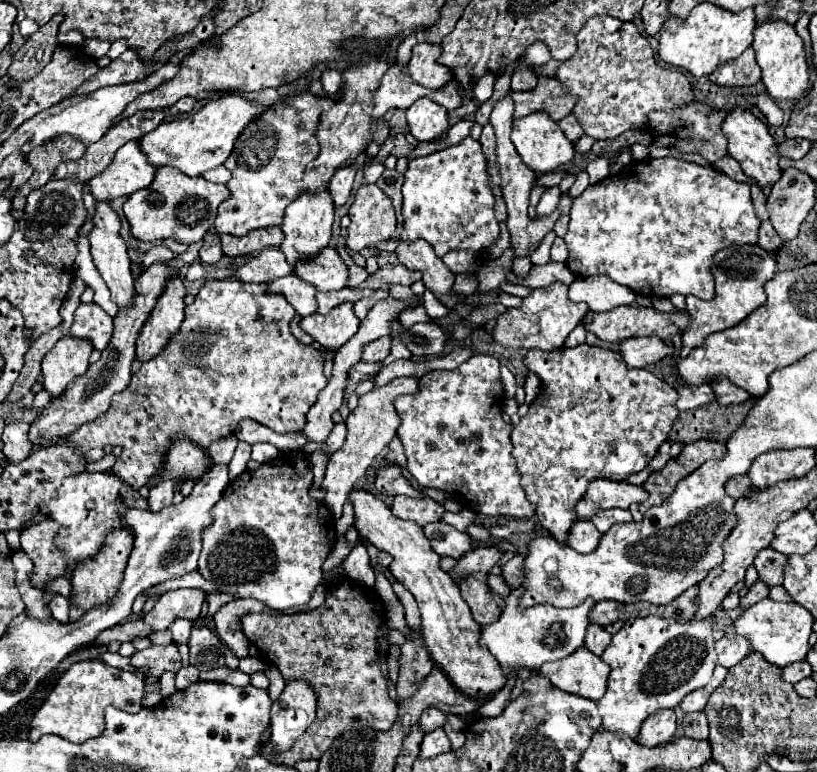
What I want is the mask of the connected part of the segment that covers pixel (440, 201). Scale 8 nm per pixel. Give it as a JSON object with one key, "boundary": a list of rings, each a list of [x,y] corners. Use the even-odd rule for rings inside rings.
{"boundary":[[[467,137],[455,147],[409,161],[403,183],[403,231],[399,241],[425,239],[437,257],[455,249],[485,251],[499,237],[499,223],[493,213],[495,195],[487,173],[481,143]]]}

